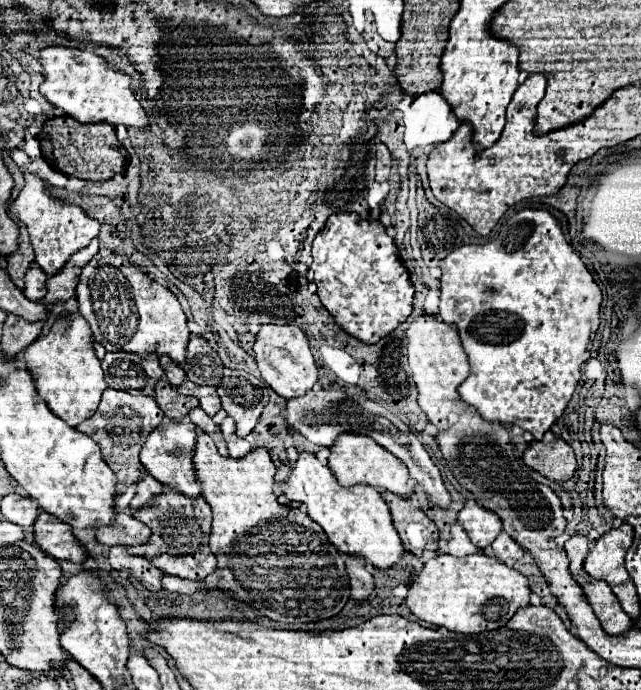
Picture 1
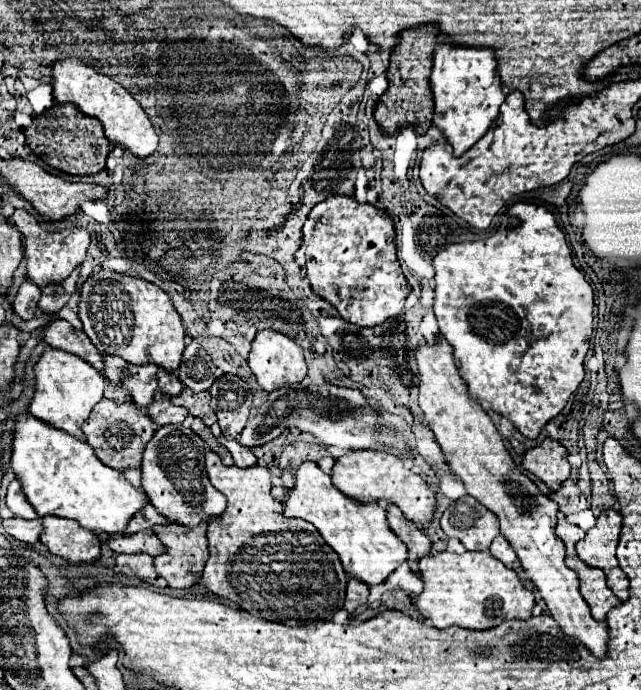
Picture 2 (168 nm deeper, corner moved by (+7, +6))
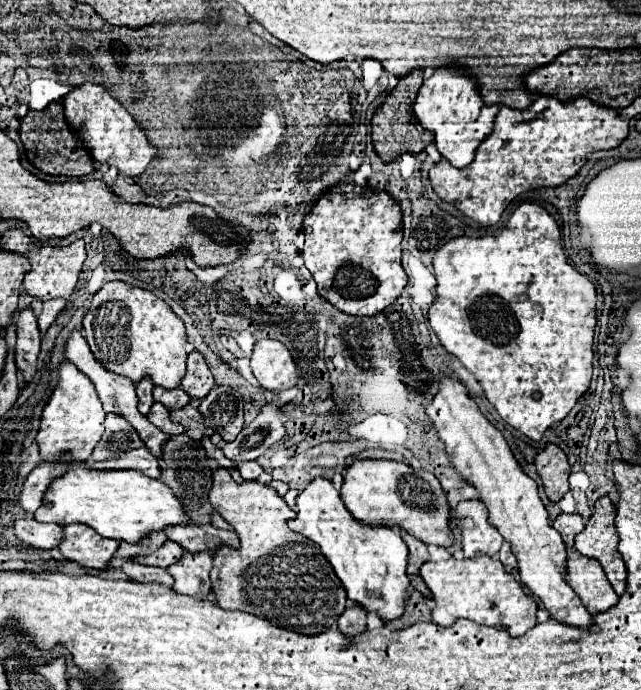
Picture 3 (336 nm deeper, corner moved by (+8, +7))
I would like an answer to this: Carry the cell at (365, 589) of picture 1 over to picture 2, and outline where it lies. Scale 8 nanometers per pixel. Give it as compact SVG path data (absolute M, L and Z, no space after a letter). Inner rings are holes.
M349 578L347 584L347 598L345 598L345 610L349 614L355 614L359 606L365 606L369 598L369 586L363 586L363 582L355 582L355 578Z

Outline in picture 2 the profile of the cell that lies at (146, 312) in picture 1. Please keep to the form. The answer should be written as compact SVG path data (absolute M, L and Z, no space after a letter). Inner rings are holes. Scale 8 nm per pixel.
M99 268L81 284L79 296L81 302L77 308L83 330L99 354L115 354L133 364L159 364L169 372L179 366L185 348L185 328L173 302L159 286L109 268Z

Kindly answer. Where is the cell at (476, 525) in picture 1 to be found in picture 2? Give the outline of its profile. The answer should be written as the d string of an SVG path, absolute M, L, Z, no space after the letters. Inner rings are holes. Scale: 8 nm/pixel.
M471 496L459 498L441 516L441 528L455 536L467 550L489 552L489 544L499 534L499 518Z

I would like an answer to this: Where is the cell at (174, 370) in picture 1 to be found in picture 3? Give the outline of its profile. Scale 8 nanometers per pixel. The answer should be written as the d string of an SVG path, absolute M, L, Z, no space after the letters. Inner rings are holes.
M154 387L154 401L158 403L164 403L168 407L168 411L174 411L174 409L180 409L184 407L186 403L190 403L190 397L186 395L184 389L176 387L176 389L162 389L162 387Z

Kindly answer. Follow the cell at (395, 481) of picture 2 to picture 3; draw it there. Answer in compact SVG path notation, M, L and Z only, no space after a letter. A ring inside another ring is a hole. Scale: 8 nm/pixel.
M358 459L346 469L340 495L346 509L360 523L396 525L416 539L422 539L426 545L450 547L454 543L454 533L450 529L450 505L440 481L430 471L414 471L410 465L384 459Z

